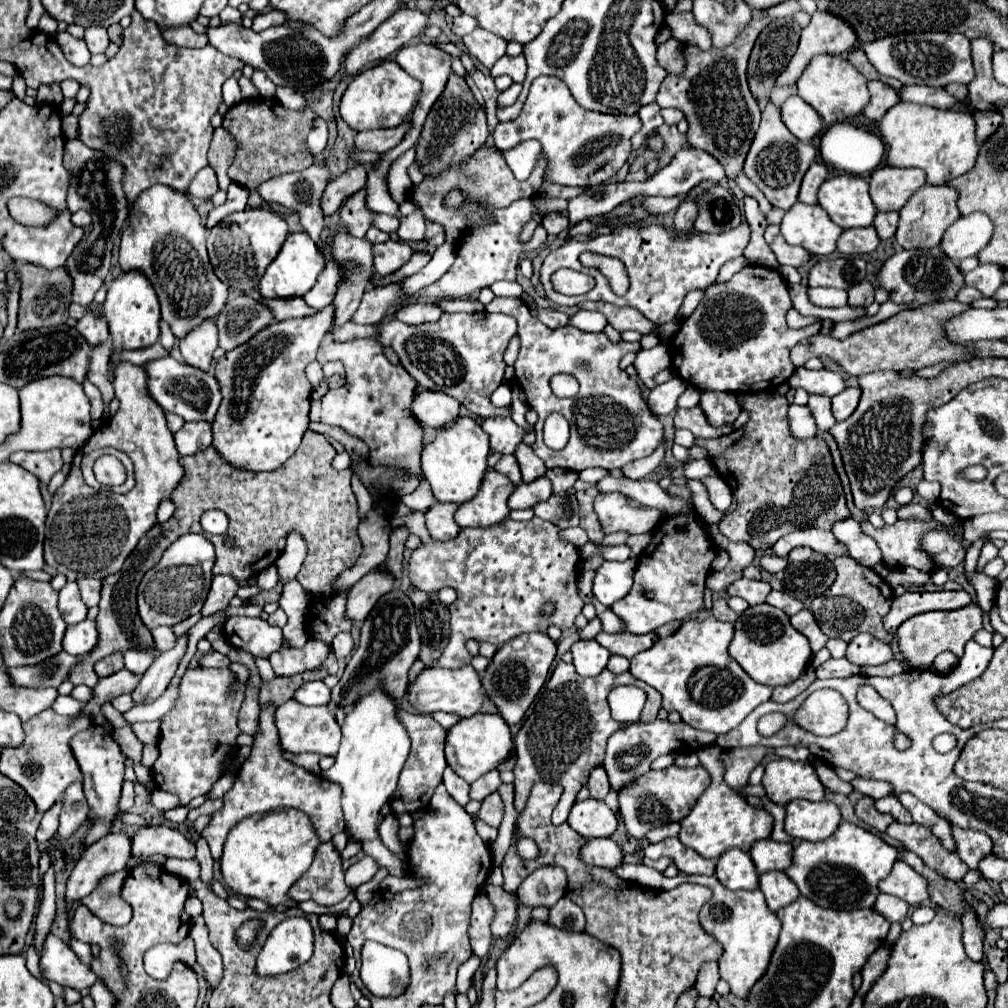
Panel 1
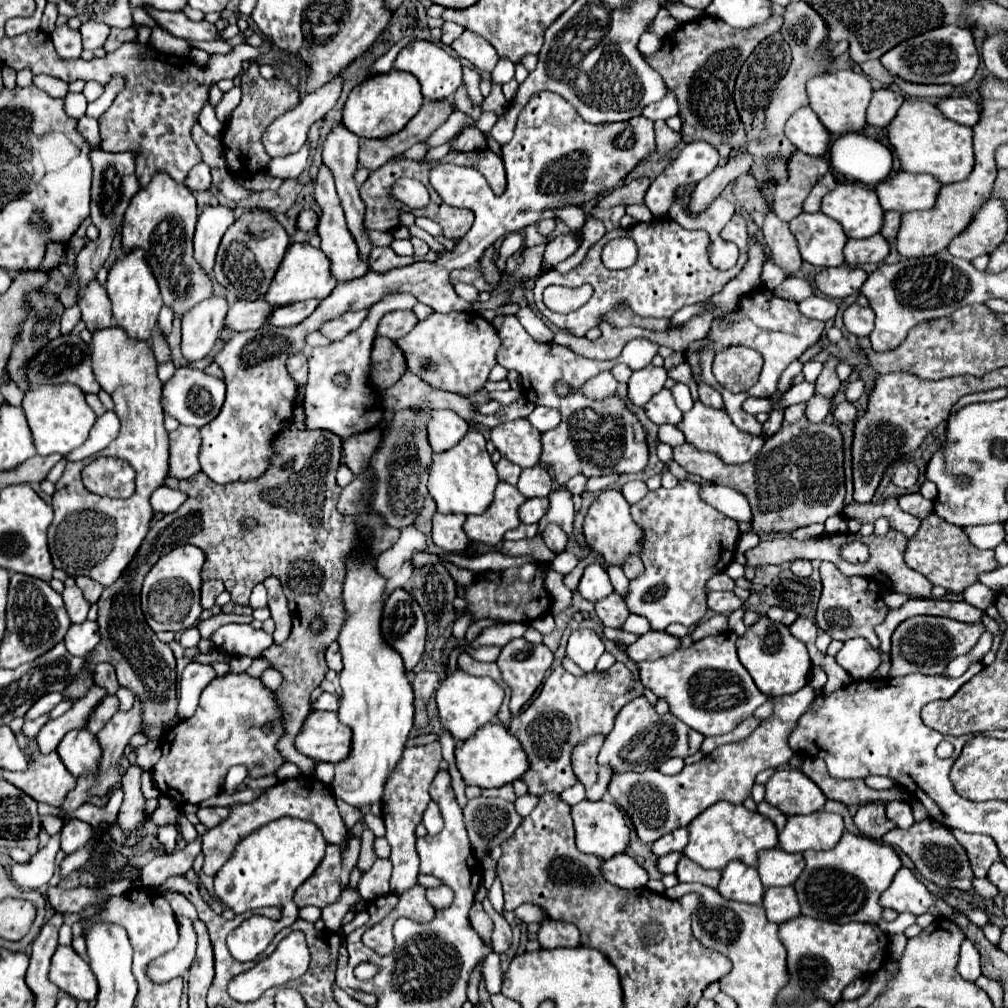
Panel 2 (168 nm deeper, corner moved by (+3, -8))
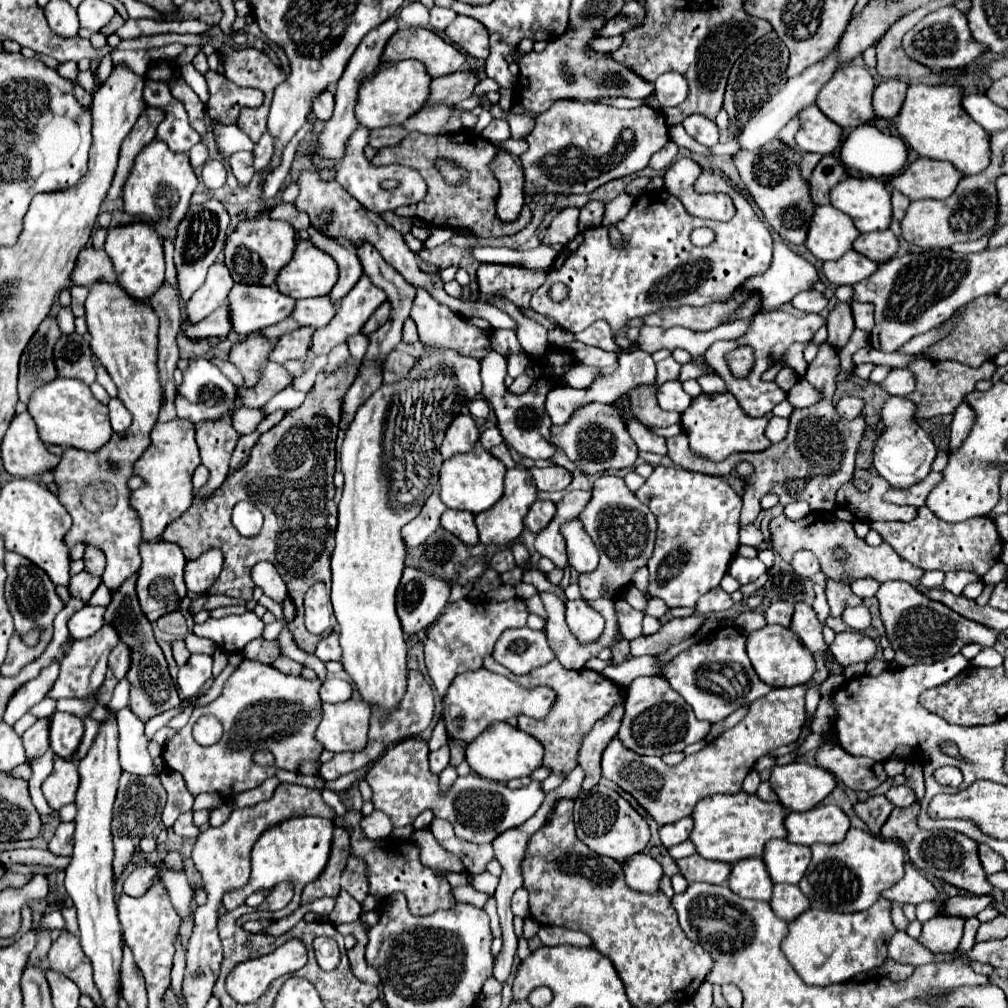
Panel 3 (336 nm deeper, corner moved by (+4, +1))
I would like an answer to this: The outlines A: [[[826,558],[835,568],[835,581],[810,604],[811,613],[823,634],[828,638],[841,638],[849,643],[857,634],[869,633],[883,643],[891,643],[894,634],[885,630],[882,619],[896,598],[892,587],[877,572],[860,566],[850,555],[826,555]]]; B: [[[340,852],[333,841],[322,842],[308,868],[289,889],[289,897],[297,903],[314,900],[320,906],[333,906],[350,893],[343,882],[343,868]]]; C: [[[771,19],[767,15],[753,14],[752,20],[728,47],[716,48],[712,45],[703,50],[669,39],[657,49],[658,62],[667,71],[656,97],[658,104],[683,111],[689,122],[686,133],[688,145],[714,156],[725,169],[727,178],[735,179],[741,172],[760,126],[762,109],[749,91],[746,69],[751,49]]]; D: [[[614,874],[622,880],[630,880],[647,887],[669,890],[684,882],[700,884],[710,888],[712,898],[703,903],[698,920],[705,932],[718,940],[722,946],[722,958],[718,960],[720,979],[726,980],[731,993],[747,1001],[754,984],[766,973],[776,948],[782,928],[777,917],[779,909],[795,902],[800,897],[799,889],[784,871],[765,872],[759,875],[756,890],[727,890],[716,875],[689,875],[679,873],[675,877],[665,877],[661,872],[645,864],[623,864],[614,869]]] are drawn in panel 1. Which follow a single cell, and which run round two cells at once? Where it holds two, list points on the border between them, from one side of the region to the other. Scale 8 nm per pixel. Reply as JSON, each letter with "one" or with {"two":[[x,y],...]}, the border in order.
{"A":"one","B":"one","C":{"two":[[682,45],[680,51],[684,65],[681,71],[667,73]]},"D":{"two":[[758,889],[763,894],[766,905],[775,913]]}}

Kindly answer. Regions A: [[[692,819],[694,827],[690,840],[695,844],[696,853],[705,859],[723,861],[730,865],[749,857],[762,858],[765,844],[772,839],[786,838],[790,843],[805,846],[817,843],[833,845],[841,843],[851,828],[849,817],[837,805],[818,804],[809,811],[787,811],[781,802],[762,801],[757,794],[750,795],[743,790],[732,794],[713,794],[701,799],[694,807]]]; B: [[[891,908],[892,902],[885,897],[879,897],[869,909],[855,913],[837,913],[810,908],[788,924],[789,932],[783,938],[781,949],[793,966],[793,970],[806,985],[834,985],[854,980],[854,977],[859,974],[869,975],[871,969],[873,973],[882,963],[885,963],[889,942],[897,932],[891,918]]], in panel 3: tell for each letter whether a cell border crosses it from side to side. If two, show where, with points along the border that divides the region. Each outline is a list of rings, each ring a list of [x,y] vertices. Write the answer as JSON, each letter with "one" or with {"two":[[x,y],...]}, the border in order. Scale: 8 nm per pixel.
{"A":{"two":[[788,811],[783,820],[786,838]]},"B":"one"}

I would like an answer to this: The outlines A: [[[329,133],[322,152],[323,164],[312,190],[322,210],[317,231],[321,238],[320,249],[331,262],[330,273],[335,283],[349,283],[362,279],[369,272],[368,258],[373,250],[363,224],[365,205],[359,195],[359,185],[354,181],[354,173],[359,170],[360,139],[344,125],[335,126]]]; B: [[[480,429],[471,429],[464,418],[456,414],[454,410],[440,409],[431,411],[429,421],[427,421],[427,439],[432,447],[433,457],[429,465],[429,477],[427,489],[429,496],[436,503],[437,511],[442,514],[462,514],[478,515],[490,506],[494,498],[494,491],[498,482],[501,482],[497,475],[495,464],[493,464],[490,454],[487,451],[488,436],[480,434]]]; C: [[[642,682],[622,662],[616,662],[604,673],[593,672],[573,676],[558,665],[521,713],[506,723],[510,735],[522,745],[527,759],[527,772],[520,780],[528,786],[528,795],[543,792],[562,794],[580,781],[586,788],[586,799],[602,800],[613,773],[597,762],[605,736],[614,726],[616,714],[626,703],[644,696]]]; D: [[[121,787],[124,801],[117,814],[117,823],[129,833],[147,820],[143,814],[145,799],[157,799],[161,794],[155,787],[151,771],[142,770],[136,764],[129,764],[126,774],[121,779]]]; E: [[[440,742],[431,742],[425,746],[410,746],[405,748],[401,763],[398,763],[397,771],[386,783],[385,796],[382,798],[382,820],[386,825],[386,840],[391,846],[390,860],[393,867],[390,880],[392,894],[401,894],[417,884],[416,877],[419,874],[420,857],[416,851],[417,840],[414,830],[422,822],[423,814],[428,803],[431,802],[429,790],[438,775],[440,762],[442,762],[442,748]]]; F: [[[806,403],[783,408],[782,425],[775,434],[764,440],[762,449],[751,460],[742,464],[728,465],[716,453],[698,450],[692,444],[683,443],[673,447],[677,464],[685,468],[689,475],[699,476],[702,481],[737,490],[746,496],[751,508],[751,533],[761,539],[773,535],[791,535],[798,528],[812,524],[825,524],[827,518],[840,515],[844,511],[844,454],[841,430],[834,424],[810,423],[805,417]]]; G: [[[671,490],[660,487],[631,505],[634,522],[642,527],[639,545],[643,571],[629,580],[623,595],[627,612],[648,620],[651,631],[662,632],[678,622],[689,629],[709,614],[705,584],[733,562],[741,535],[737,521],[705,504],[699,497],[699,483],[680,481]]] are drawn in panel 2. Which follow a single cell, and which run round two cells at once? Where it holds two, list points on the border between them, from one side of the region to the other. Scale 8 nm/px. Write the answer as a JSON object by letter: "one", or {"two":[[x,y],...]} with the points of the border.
{"A":{"two":[[323,164],[333,178],[347,229],[357,245],[359,255],[367,262]]},"B":{"two":[[471,429],[448,449],[433,453]]},"C":{"two":[[604,736],[602,734],[594,734],[581,741],[572,750],[572,769],[578,781]]},"D":{"two":[[142,770],[140,772],[140,788],[145,798]]},"E":"one","F":"one","G":"one"}

